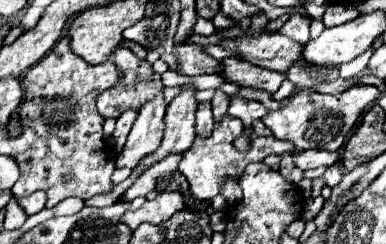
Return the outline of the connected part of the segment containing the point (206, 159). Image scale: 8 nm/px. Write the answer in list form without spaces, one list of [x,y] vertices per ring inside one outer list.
[[[225,115],[221,125],[217,125],[211,133],[211,137],[207,139],[195,139],[191,149],[183,155],[181,163],[179,163],[178,170],[187,177],[189,181],[189,189],[191,193],[201,199],[201,201],[207,201],[207,199],[213,199],[217,193],[219,193],[219,185],[223,183],[225,177],[233,177],[233,179],[239,179],[239,175],[243,173],[243,169],[249,165],[249,163],[257,163],[257,161],[263,161],[263,157],[271,155],[271,153],[285,153],[285,151],[291,151],[291,143],[289,141],[279,141],[279,139],[273,139],[273,137],[257,137],[251,133],[251,149],[247,153],[237,153],[237,149],[233,147],[233,139],[239,137],[239,133],[243,131],[243,123],[237,119],[237,117],[229,117]]]

